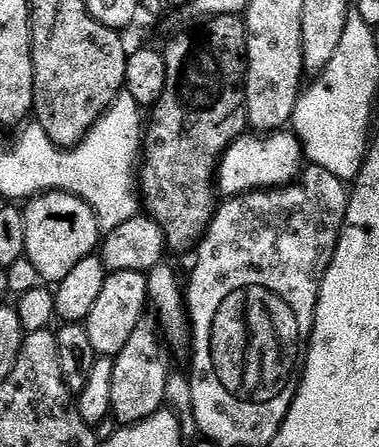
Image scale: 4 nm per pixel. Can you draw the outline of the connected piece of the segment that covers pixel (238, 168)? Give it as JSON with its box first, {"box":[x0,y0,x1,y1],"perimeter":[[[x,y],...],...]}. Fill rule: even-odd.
{"box":[217,130,305,197],"perimeter":[[[276,130],[266,134],[252,134],[232,139],[217,160],[217,180],[224,197],[240,196],[242,192],[257,192],[277,188],[296,179],[299,167],[305,164],[303,147],[294,131]]]}

